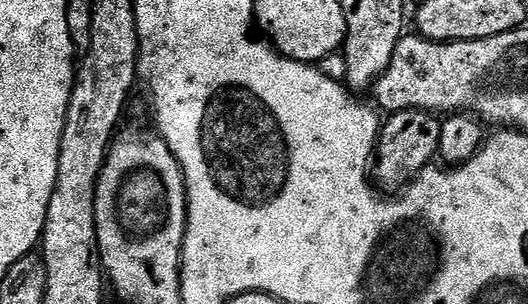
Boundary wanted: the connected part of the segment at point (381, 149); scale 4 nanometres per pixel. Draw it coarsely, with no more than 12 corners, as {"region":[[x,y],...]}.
{"region":[[391,114],[376,140],[374,185],[396,195],[437,160],[441,118]]}

